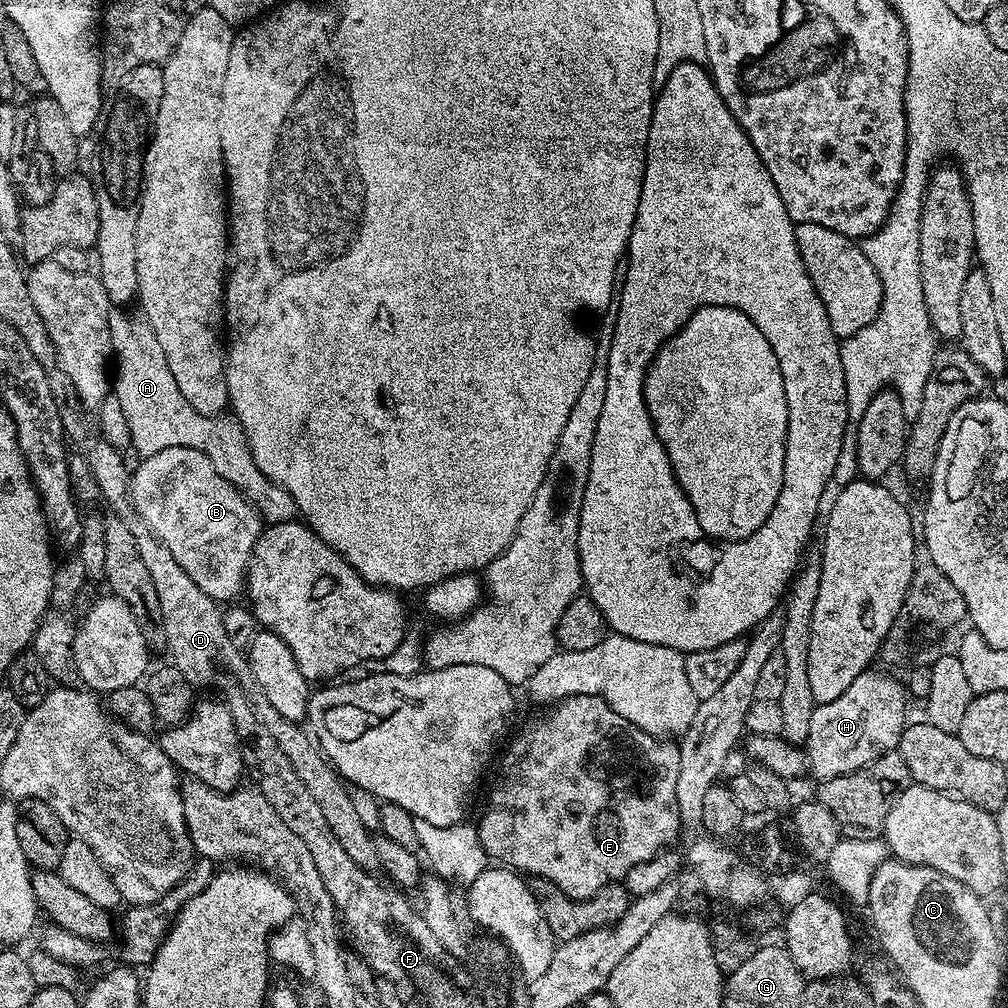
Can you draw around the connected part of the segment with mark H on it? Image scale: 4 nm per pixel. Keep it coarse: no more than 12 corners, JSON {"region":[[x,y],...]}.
{"region":[[888,672],[858,674],[817,704],[811,775],[850,774],[893,751],[910,696]]}

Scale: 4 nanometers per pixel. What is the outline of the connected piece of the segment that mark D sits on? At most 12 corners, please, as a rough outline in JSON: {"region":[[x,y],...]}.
{"region":[[133,523],[162,606],[166,652],[194,686],[219,664],[247,677],[221,605]]}

